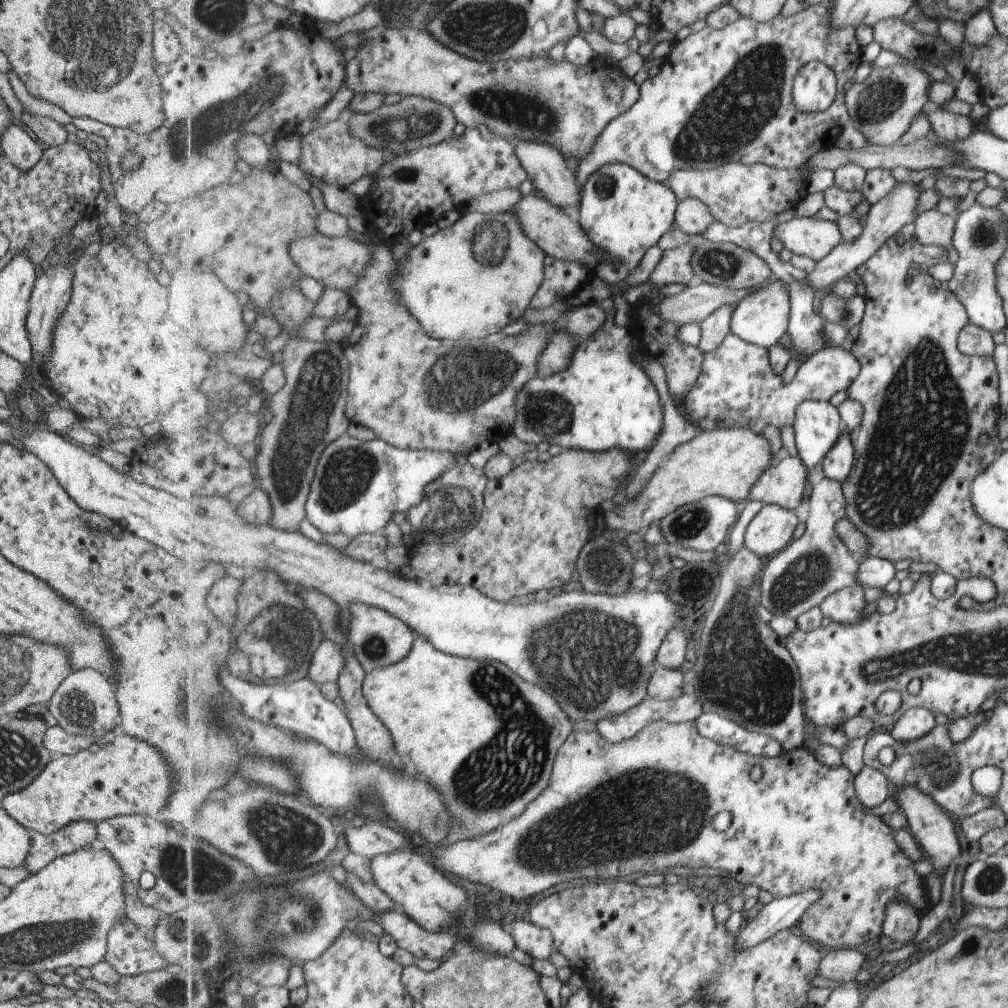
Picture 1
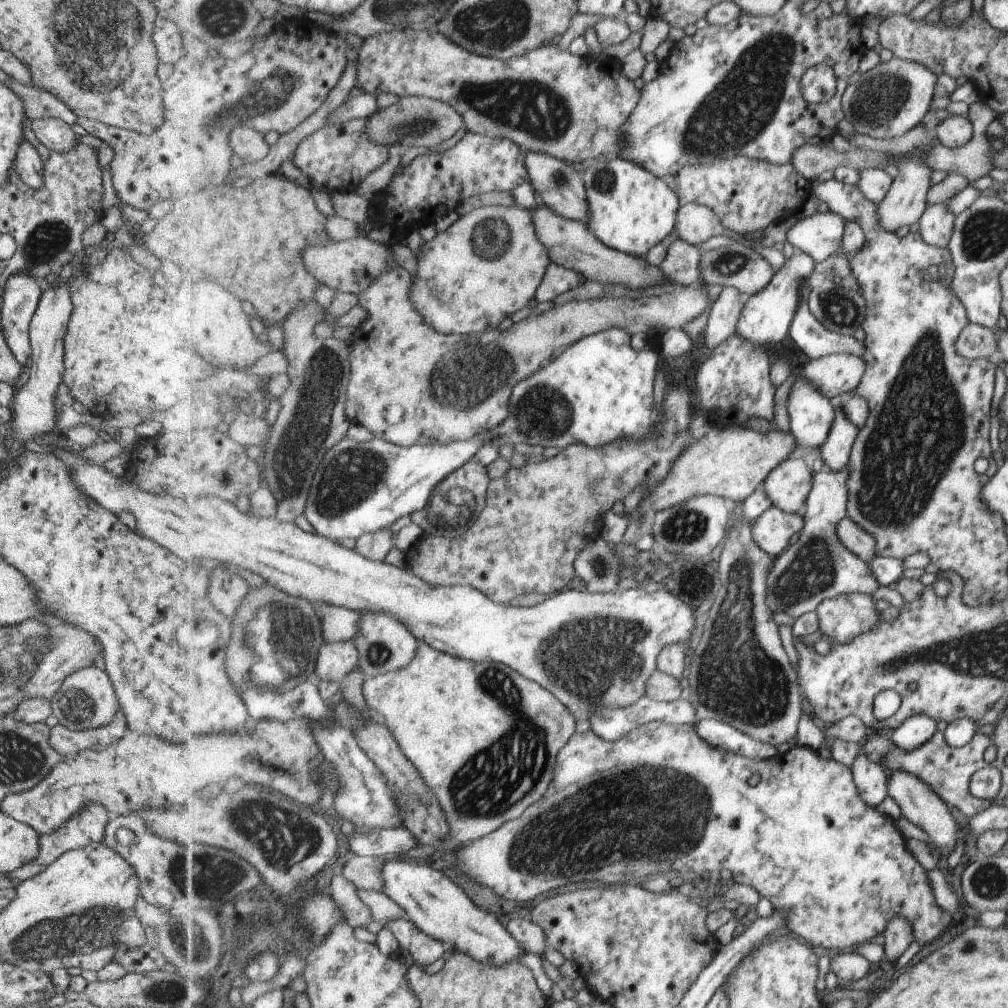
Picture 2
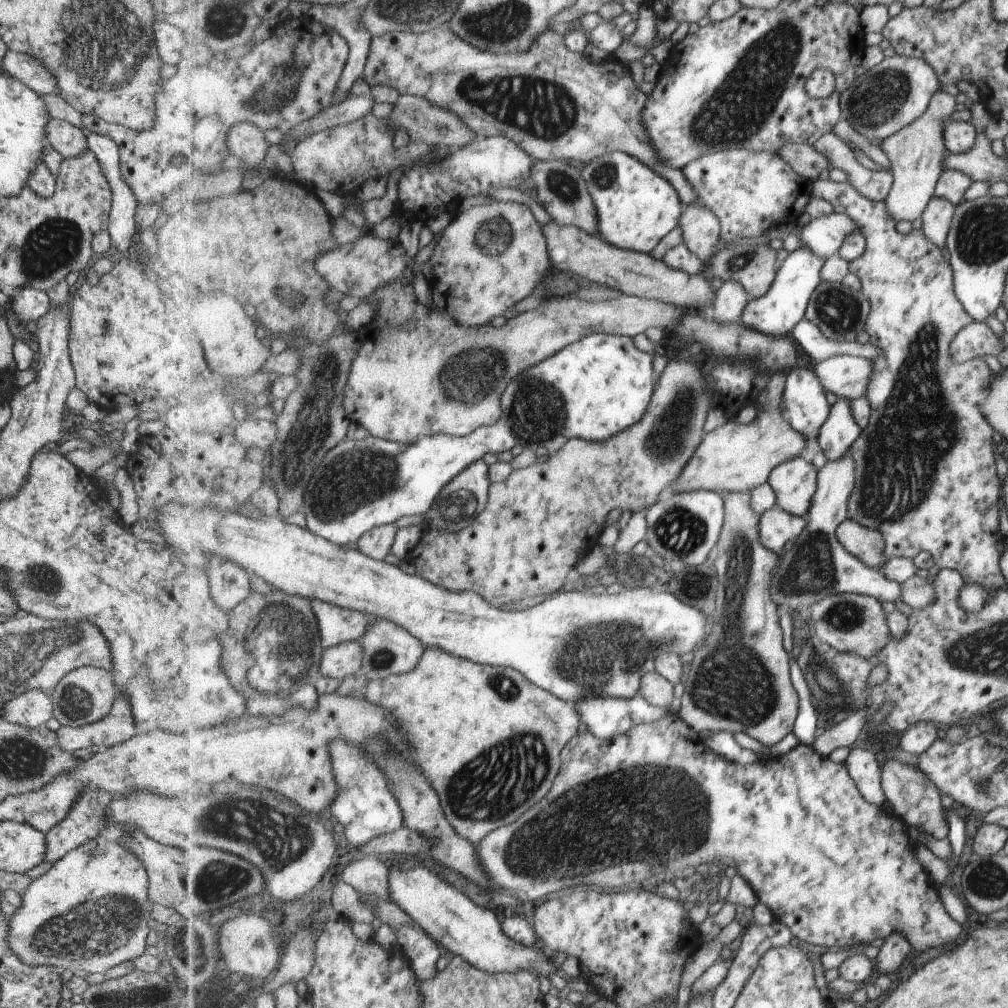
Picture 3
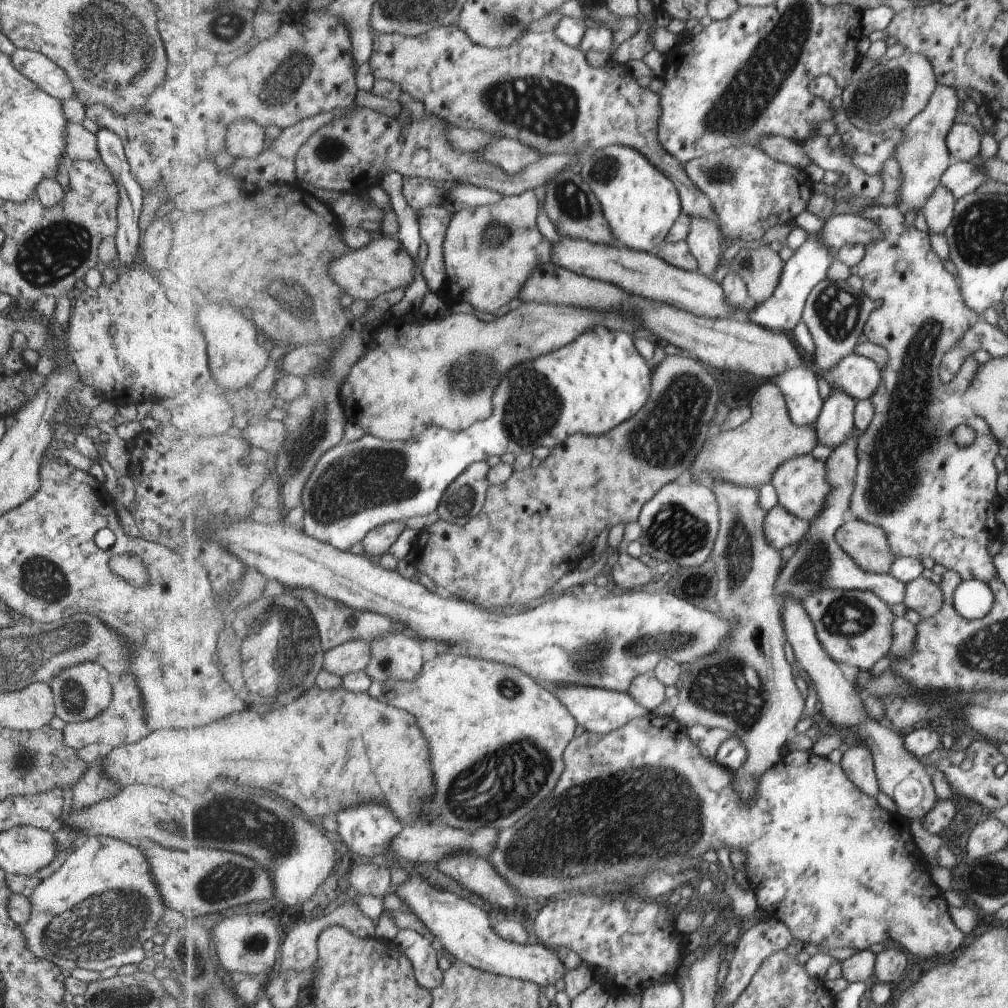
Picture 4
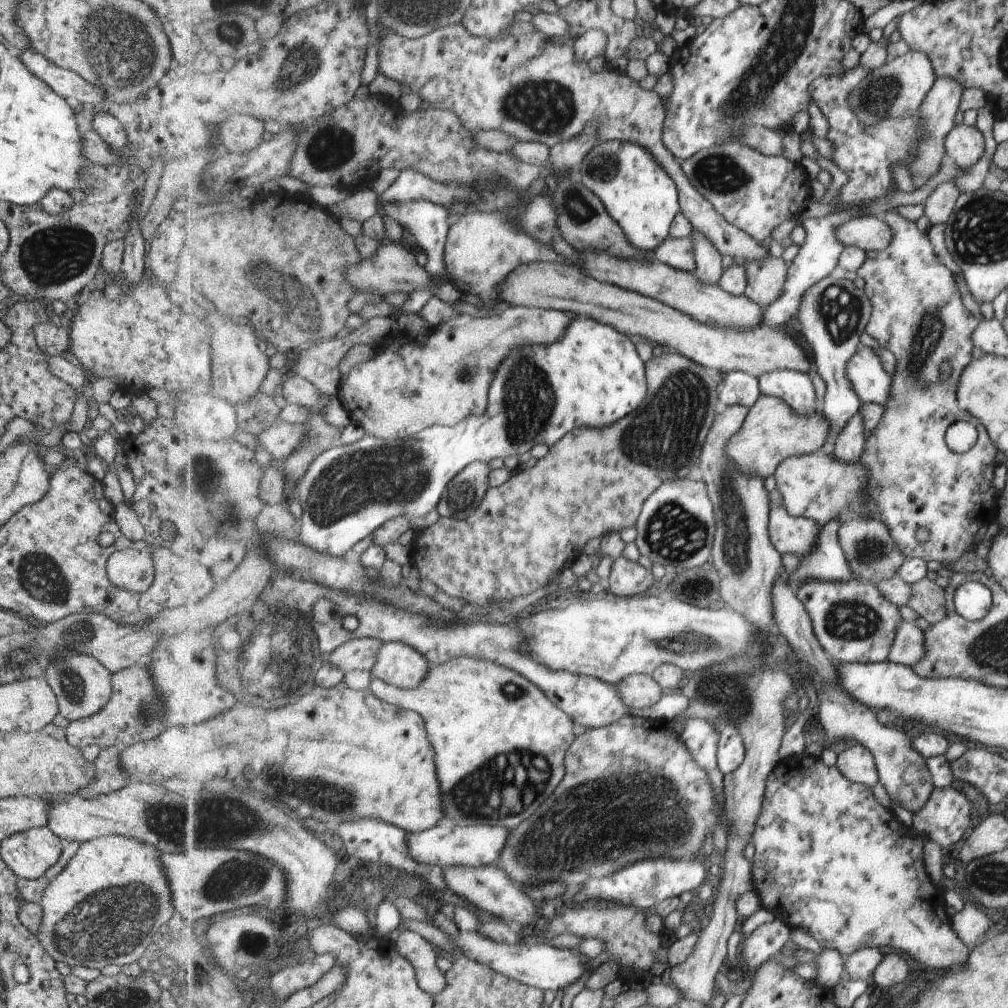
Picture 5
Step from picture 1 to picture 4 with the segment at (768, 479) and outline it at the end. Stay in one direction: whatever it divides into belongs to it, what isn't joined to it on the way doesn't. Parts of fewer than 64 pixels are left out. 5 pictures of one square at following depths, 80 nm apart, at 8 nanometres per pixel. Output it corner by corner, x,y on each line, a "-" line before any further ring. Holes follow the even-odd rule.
811,453
784,462
776,470
772,483
775,485
778,503
781,506
784,506
791,514
812,522
824,512
824,505
832,494
832,484
828,479
827,460
817,460

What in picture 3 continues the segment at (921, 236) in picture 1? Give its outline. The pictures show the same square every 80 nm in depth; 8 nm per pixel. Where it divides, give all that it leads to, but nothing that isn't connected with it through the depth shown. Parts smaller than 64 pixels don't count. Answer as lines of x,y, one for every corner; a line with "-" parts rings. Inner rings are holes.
931,197
921,213
922,228
925,238
939,247
943,262
950,265
949,252
945,248
946,234
954,213
954,205
947,199

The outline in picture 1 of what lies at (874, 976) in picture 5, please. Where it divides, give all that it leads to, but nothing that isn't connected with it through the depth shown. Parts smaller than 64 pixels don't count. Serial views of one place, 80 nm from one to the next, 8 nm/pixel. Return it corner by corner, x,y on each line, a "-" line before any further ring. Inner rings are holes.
893,901
885,909
883,929
880,934
892,940
893,949
908,944
917,932
919,920
915,918
915,911
908,903

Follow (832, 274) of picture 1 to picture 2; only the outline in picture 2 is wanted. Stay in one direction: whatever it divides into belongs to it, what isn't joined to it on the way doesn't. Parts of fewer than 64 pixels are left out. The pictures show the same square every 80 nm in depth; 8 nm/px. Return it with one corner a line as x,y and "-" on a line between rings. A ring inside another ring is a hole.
921,124
911,128
909,132
905,132
903,136
895,136
895,138
874,139
857,132
853,132
852,137
848,139
852,146
863,149
864,151
881,150
887,152
893,160
895,160
895,168
897,168
897,176
892,179
891,187
888,193
885,193
883,199
879,201
875,208
877,214
877,222
885,232
895,232
902,226
910,226
918,222
923,210
926,208
925,196
930,190
929,179
932,170
929,170
921,158
919,152
925,152
929,148
929,144
933,144
935,137
933,132
925,132
925,128

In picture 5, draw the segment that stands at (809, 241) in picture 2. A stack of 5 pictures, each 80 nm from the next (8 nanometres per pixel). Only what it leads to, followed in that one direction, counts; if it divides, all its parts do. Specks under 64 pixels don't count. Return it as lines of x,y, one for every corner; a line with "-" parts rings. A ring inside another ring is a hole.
859,215
849,219
837,236
846,247
857,247
866,253
883,250
892,238
892,231
880,216

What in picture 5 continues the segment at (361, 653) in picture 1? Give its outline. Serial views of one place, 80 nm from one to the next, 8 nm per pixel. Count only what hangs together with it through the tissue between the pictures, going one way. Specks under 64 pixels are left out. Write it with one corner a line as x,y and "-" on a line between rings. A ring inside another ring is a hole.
387,641
379,651
376,665
372,668
372,678
380,678
396,687
405,690
415,690
428,677
431,664
425,655
407,643

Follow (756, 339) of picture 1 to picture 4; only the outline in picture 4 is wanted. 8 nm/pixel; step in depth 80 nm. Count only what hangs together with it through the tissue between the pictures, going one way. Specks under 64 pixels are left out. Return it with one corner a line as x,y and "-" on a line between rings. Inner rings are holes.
804,211
796,218
794,224
803,227
807,231
807,240
790,259
786,260
777,290
769,300
766,300
763,304
755,305
754,312
749,314
751,321
778,333
789,332
802,322
809,295
820,282
827,278
829,268
837,260
839,252
835,247
830,247
820,241
826,222
826,219
819,218
808,211

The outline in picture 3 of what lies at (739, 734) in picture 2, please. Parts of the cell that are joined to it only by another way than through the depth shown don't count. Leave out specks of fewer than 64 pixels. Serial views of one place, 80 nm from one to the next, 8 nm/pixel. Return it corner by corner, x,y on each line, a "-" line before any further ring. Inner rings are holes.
718,730
717,732
707,732
703,738
708,746
717,754
723,755
726,759
732,760
734,763
743,766
761,762
763,756
749,749
743,748
737,744
737,740
733,738
733,730

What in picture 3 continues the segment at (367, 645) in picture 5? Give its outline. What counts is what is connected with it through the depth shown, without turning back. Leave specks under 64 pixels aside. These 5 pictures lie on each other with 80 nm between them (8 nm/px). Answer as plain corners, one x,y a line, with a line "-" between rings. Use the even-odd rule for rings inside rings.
350,641
324,650
320,673
341,682
347,676
360,674
362,667
363,646
360,641

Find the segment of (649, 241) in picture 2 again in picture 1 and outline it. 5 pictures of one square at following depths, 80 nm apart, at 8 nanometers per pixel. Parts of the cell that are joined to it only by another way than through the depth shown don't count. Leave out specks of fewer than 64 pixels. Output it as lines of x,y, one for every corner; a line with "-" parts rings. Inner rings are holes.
613,163
596,170
584,184
577,217
589,238
606,254
606,260
595,267
595,276
614,284
627,280
651,246
657,246
665,232
675,227
677,195
668,185
654,181
634,166

